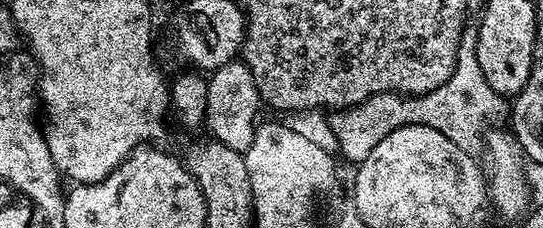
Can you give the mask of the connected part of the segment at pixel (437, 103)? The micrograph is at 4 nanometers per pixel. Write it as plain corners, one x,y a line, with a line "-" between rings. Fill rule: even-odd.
470,27
463,28
458,61
454,64
448,83
436,87
436,91
421,93
418,97
381,93
372,95
364,103
353,105
350,109
331,112
328,120
332,133
336,135
337,150
353,163
360,163
368,159
372,147
376,147
376,143
380,143
384,135
392,135
392,131
405,125
423,125
436,127
440,135
448,135
448,139
452,139
452,143
456,143
456,147
466,153
481,154
488,130
495,124
493,121
501,113
503,116
504,98
501,93
488,87
488,79
484,79
484,71
480,71
480,63
476,59
477,42
477,32

